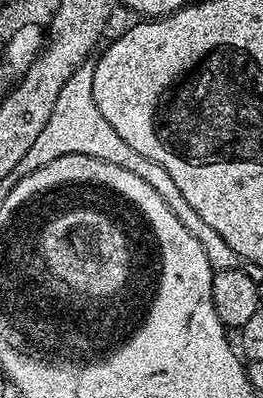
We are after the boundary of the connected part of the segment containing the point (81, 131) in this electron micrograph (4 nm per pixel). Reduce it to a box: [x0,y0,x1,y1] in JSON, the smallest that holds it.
[17,63,243,270]

